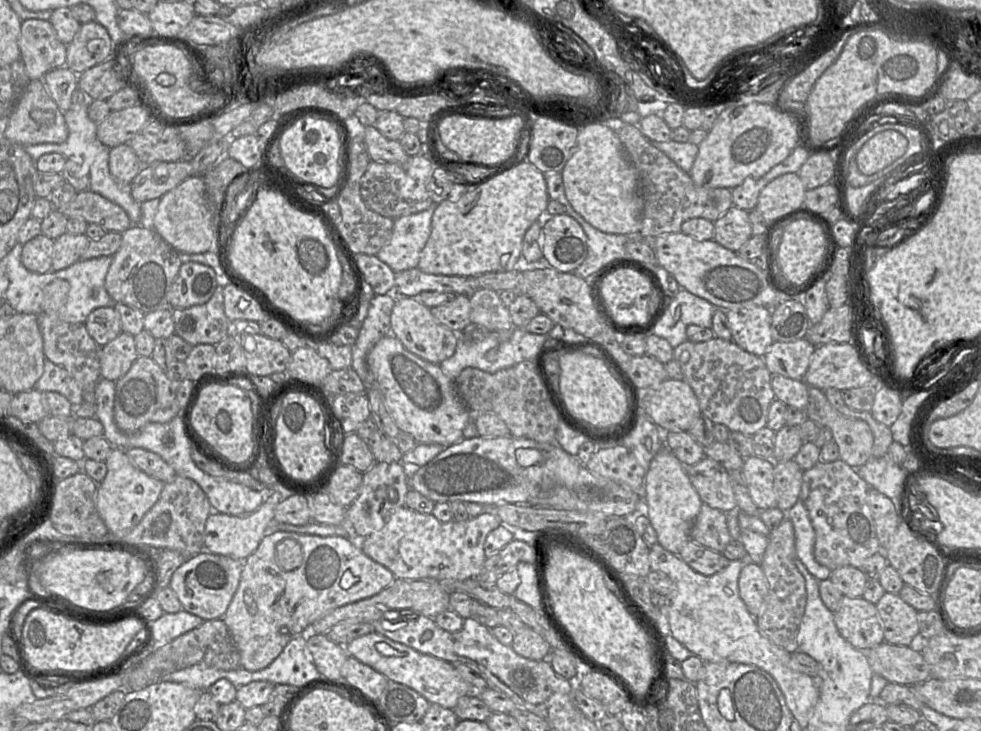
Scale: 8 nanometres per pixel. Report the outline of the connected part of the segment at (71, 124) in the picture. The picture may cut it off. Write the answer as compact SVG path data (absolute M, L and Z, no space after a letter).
M72 104L64 112L64 119L68 128L68 137L63 143L42 143L24 146L25 151L36 162L37 159L51 152L56 152L65 156L68 160L77 161L84 164L89 171L89 190L107 198L122 207L127 213L132 224L139 224L141 219L141 203L137 202L131 194L131 183L118 181L109 170L110 149L97 138L97 126L88 116L88 104Z

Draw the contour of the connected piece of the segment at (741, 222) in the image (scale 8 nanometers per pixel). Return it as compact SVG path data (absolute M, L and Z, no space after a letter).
M733 205L714 221L713 239L733 252L738 252L751 237L749 211Z

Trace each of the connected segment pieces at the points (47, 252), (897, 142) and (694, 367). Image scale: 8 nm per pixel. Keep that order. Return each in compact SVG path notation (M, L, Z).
M40 233L23 244L21 262L24 267L28 271L38 274L52 270L54 241Z
M884 130L876 133L856 154L859 171L871 177L884 170L906 152L907 138L895 130Z
M714 337L705 342L686 340L674 348L674 360L696 394L702 414L714 424L723 424L730 431L748 436L767 426L768 409L775 394L771 386L772 374L763 357L743 350L734 341Z

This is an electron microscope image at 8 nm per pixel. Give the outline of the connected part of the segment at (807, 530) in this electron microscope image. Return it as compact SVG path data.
M799 499L787 512L795 534L797 558L818 581L830 578L831 570L819 564L814 557L815 531L803 502Z

